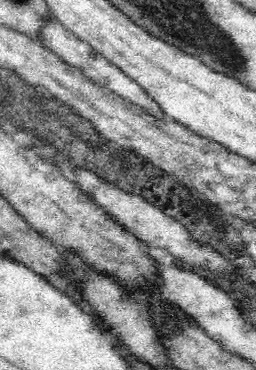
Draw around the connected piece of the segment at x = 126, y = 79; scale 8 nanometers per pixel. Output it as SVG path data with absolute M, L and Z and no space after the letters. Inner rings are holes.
M52 20L47 23L47 26L44 26L43 34L40 34L40 42L43 46L54 51L54 53L58 53L68 64L80 67L84 71L84 76L91 78L92 81L107 86L116 92L116 94L122 95L122 97L127 98L130 102L135 102L137 106L150 111L157 118L166 118L165 112L158 103L136 81L133 81L132 78L122 72L116 65L108 62L107 58L96 52L92 46L81 38L78 38L73 32L70 32L58 20L56 22Z

